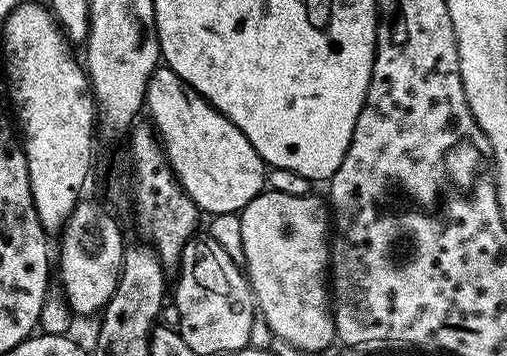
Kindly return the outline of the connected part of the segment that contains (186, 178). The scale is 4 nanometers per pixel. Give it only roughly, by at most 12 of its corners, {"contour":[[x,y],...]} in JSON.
{"contour":[[173,69],[144,106],[168,165],[204,215],[239,213],[266,166]]}

